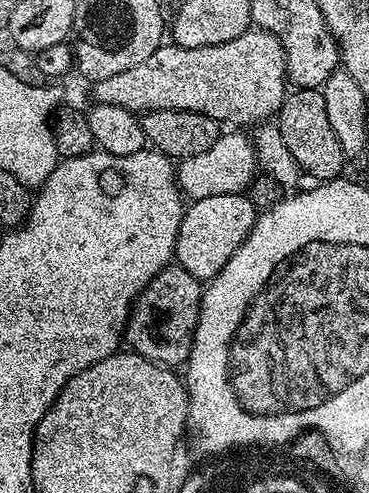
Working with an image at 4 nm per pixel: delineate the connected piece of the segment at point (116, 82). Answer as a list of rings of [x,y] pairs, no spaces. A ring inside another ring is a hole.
[[[265,30],[245,32],[240,38],[232,38],[232,42],[220,42],[220,46],[185,48],[166,42],[152,58],[140,62],[140,66],[132,66],[132,70],[124,70],[124,74],[112,74],[112,78],[95,80],[92,88],[97,103],[124,106],[124,110],[135,114],[152,110],[192,110],[219,122],[227,120],[230,126],[254,126],[269,121],[288,95],[286,55],[281,42]]]

